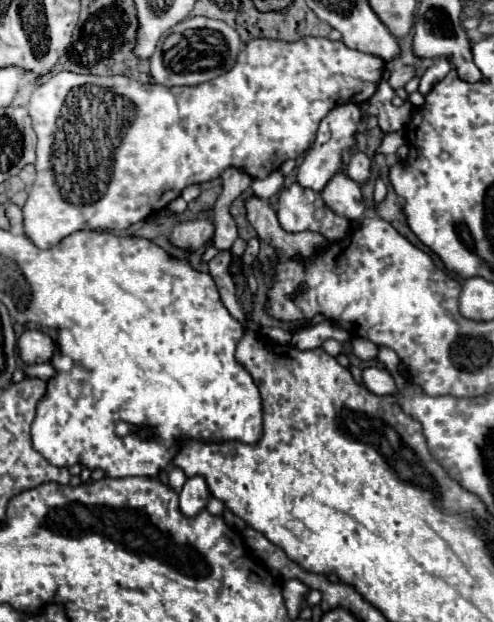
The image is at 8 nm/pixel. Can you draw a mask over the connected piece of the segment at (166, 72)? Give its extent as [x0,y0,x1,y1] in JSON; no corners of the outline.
[150,17,242,85]

